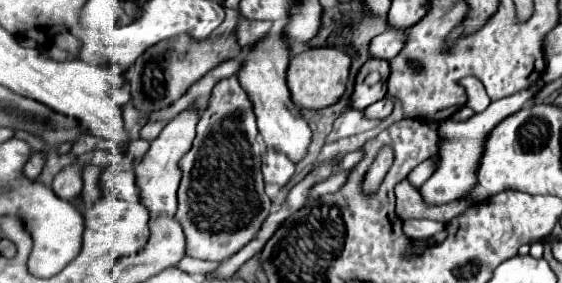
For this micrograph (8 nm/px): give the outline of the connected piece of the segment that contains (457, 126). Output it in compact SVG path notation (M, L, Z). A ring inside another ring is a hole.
M539 79L537 83L529 85L527 89L519 91L511 97L493 101L483 113L477 113L477 115L473 115L465 121L443 121L441 131L439 131L439 139L441 139L439 157L441 157L441 163L439 163L439 169L425 181L425 185L421 185L423 197L427 197L429 201L435 201L435 203L449 203L449 201L457 201L457 199L467 197L471 193L471 189L477 185L479 161L483 157L483 149L485 149L485 143L487 143L491 131L505 117L509 117L511 113L517 113L543 85L545 85L543 79Z

